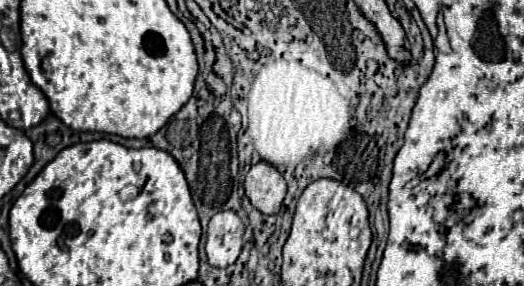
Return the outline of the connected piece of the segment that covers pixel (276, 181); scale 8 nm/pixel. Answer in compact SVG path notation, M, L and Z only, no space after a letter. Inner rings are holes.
M263 160L251 166L251 170L245 176L245 194L251 200L251 204L265 212L275 214L279 212L279 206L285 198L287 184L277 168L271 164L265 164Z

